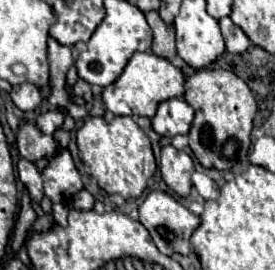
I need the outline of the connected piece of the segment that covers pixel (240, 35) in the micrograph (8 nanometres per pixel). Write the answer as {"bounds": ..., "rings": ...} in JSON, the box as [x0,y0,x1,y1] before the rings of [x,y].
{"bounds":[219,17,251,53],"rings":[[[229,17],[219,19],[219,25],[221,25],[221,33],[223,33],[225,47],[229,53],[245,53],[249,49],[249,45],[251,45],[249,37]]]}

